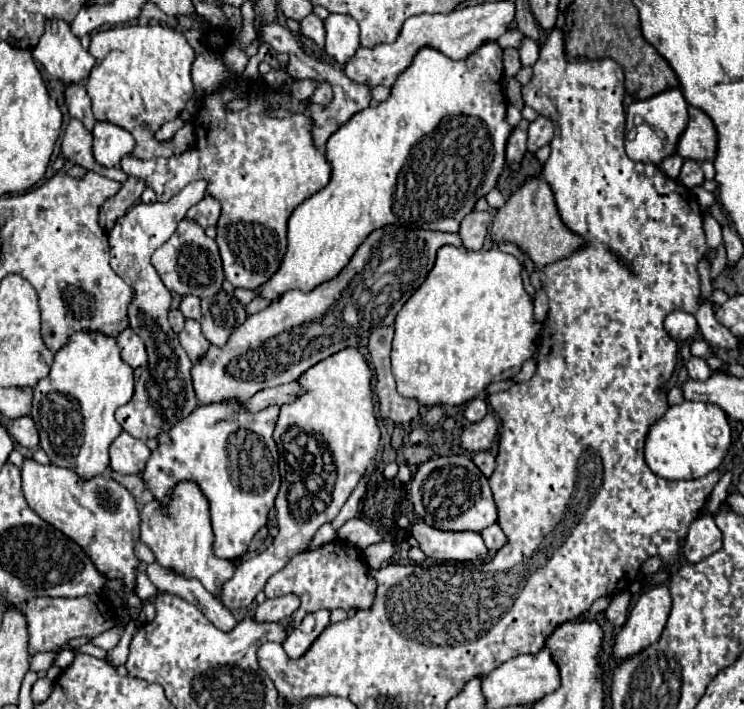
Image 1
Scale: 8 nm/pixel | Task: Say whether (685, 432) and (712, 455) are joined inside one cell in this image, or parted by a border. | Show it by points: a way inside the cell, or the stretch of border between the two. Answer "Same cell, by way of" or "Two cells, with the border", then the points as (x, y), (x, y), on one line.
Same cell, by way of (694, 454), (711, 459)

